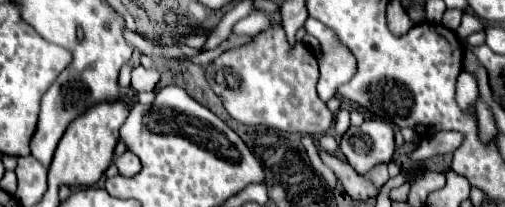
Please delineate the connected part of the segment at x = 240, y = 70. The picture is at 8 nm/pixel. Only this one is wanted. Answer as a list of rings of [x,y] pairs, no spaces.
[[[271,26],[251,36],[251,42],[223,52],[205,68],[205,76],[227,112],[241,124],[263,124],[301,136],[321,136],[333,124],[331,110],[315,90],[319,70],[313,50],[299,42],[289,44],[283,26]]]

